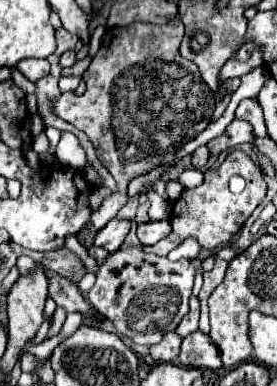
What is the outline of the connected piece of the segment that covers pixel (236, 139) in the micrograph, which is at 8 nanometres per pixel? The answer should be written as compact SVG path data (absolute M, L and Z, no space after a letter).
M235 119L233 123L229 123L229 127L225 129L225 133L221 137L217 137L217 139L211 139L207 143L207 147L209 147L209 151L213 155L219 155L221 151L233 149L233 147L237 147L237 145L241 145L245 141L251 141L251 139L253 139L251 125L245 123L245 121L237 121Z

